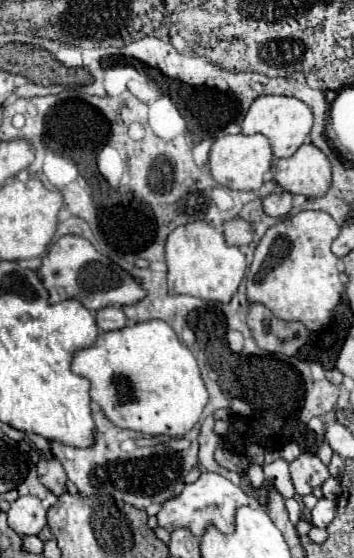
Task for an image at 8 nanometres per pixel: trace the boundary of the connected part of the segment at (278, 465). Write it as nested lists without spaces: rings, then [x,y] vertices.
[[[277,459],[271,465],[265,465],[263,471],[265,471],[265,477],[277,487],[277,491],[285,499],[291,499],[295,495],[295,489],[293,489],[293,483],[291,483],[291,475],[289,475],[289,463],[287,461]]]

